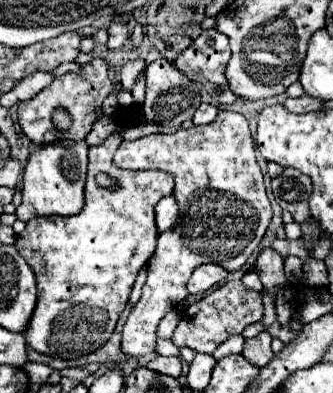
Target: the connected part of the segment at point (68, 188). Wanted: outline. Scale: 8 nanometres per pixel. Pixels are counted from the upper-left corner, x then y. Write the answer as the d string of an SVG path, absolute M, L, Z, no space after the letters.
M72 141L68 145L48 145L28 157L24 167L22 203L16 209L20 221L30 221L40 215L76 215L84 207L84 185L88 167L88 145L84 141Z

